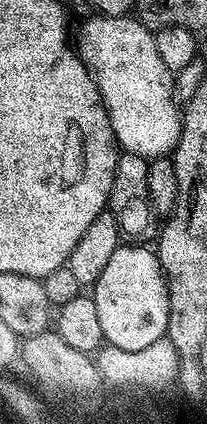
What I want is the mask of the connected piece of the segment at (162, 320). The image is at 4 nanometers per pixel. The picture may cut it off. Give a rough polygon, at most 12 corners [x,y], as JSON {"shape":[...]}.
{"shape":[[127,242],[93,286],[101,334],[123,352],[164,339],[159,257]]}

